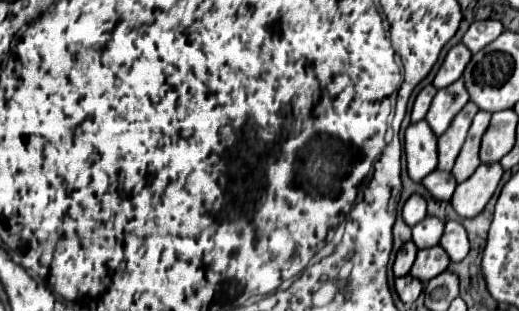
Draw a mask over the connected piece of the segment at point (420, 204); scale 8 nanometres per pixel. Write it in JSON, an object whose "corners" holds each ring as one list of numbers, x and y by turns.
{"corners":[[411,195,405,205,403,205,403,221,409,225,409,227,415,227,415,223,421,223,427,215,427,203,421,195]]}

